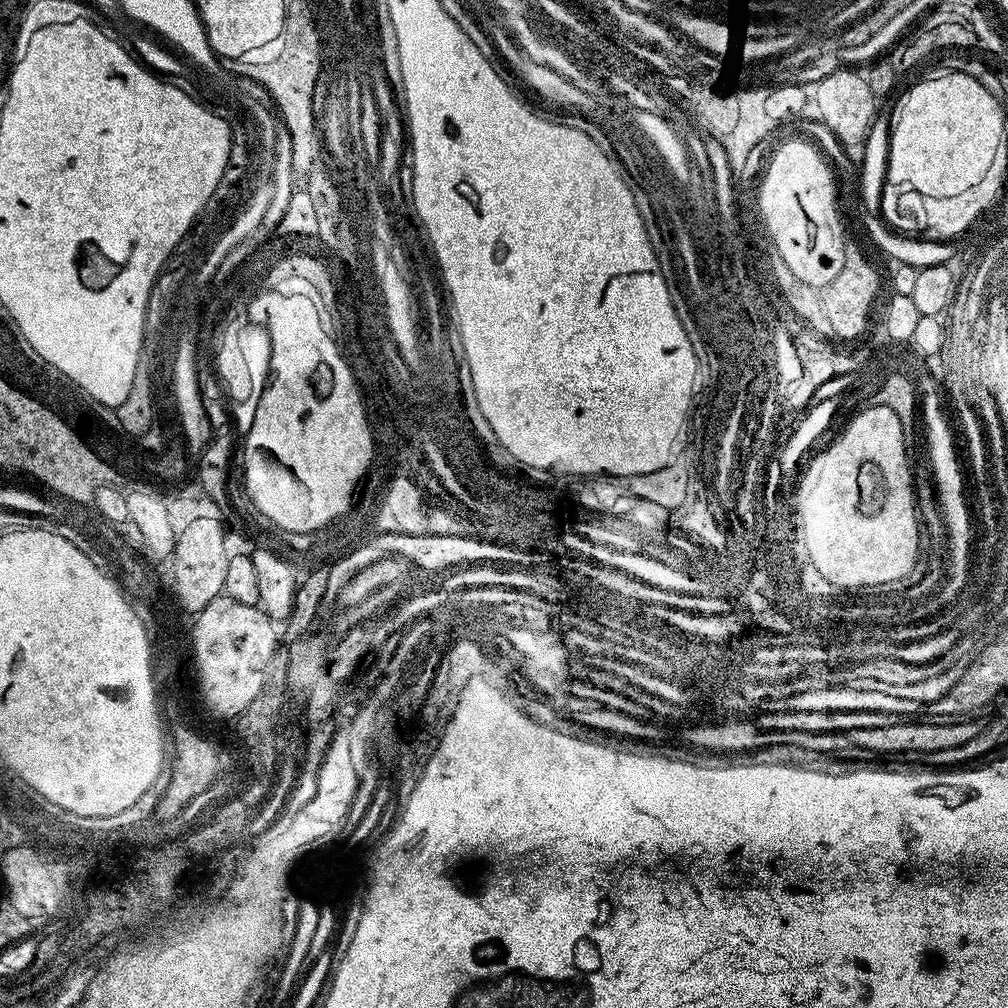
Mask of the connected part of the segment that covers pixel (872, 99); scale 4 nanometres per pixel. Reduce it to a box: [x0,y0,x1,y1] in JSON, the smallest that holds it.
[806,70,878,166]

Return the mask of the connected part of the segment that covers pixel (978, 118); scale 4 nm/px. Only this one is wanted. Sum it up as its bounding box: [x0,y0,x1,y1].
[887,70,1006,196]

